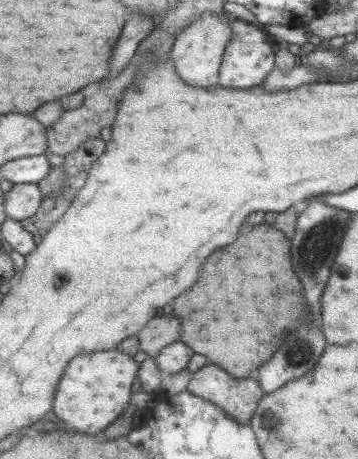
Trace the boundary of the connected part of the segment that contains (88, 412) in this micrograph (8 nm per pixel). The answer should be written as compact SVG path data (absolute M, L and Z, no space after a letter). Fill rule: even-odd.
M116 349L90 353L88 357L78 355L68 363L68 371L64 371L64 379L60 379L54 414L78 431L102 431L106 423L116 419L118 413L128 407L130 385L136 378L138 367L139 363L132 356Z

